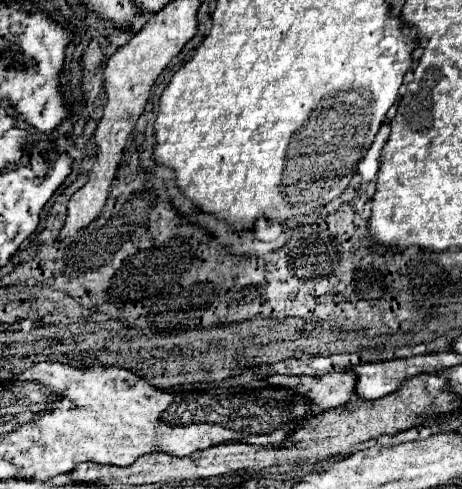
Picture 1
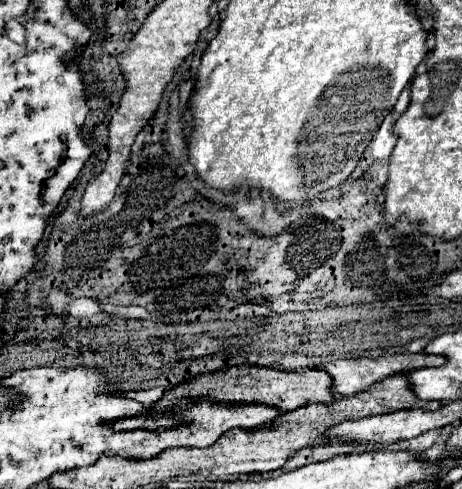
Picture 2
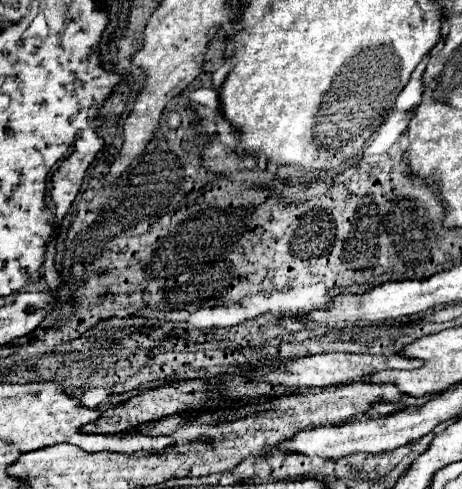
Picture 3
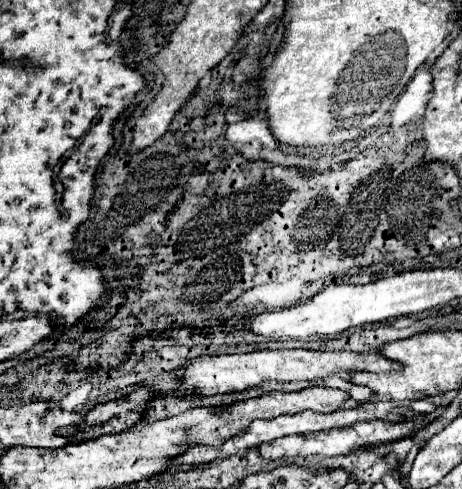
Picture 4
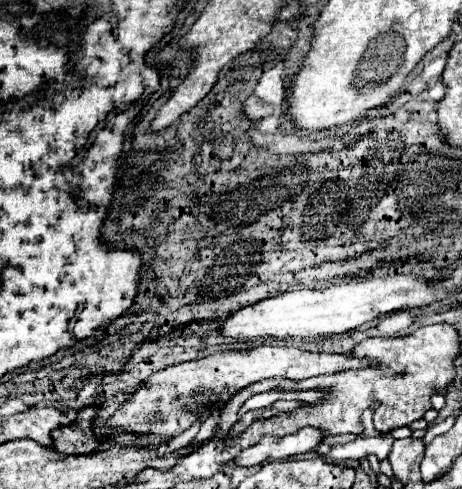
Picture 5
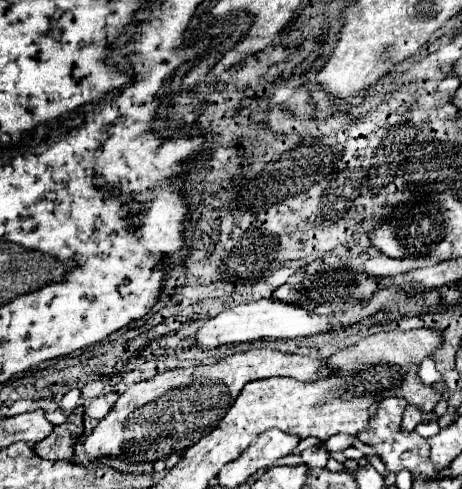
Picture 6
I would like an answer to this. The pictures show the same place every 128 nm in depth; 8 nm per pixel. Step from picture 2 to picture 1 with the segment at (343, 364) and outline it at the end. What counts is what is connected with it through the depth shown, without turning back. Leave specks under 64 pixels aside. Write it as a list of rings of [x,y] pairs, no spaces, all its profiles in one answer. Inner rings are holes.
[[[390,360],[378,364],[360,364],[352,368],[358,374],[356,394],[366,400],[376,400],[396,392],[404,380],[422,372],[422,368],[414,366],[406,360]]]

